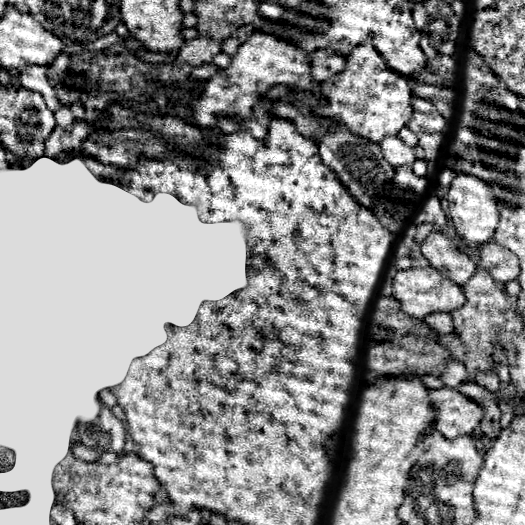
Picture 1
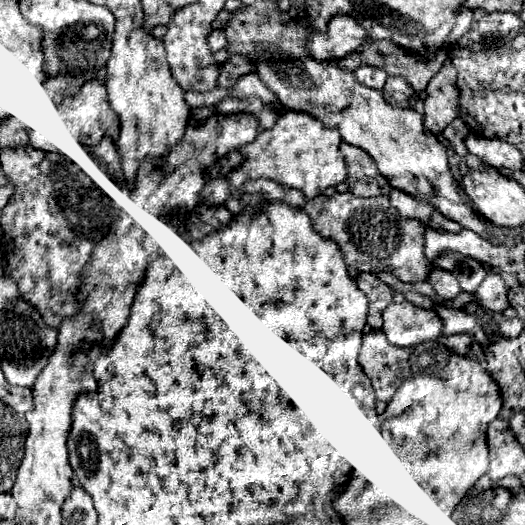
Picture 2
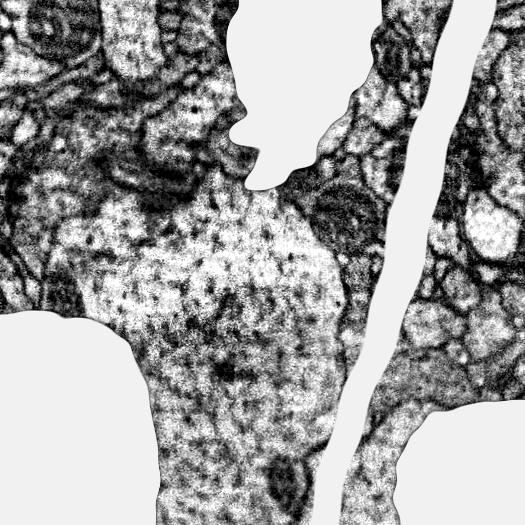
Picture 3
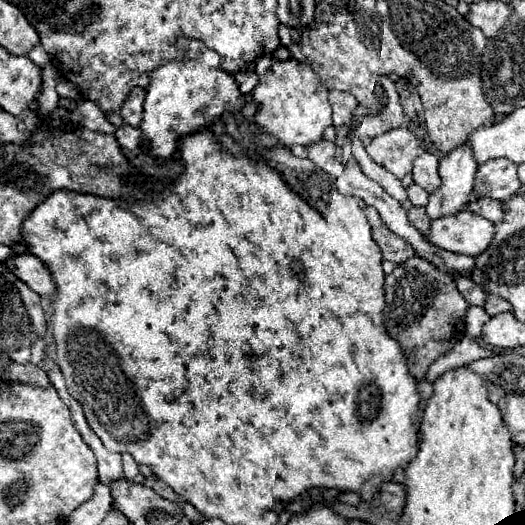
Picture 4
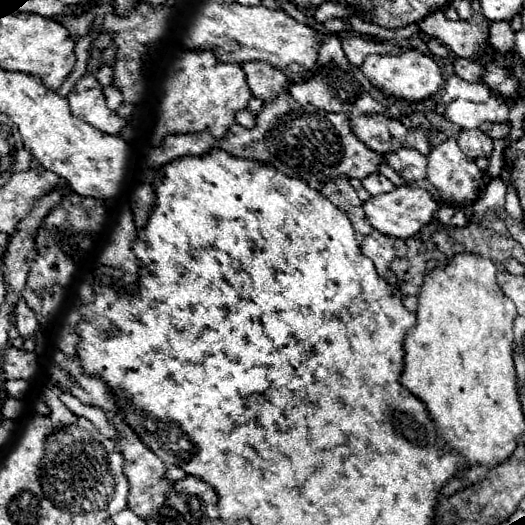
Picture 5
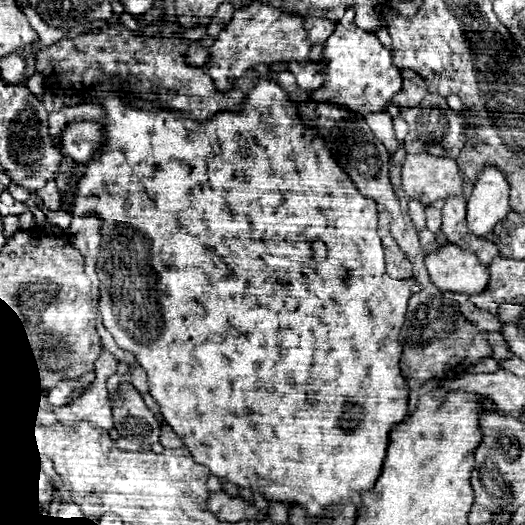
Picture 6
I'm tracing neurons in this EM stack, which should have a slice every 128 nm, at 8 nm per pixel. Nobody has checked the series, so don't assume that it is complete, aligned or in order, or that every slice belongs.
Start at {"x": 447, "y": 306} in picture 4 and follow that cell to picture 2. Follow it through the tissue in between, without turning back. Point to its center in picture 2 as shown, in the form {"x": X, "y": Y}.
{"x": 388, "y": 367}

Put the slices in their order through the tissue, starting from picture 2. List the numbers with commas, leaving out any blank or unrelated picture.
2, 5, 3, 1, 6, 4

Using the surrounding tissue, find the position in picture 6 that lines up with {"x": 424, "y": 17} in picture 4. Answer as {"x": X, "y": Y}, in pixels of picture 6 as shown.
{"x": 501, "y": 59}

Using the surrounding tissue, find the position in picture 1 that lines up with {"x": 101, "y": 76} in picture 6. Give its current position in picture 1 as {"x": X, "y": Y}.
{"x": 108, "y": 83}

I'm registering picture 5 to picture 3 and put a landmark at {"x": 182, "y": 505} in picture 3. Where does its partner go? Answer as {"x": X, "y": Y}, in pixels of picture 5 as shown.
{"x": 316, "y": 482}

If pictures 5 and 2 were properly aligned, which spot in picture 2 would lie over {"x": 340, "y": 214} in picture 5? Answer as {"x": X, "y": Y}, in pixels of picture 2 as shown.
{"x": 364, "y": 305}

